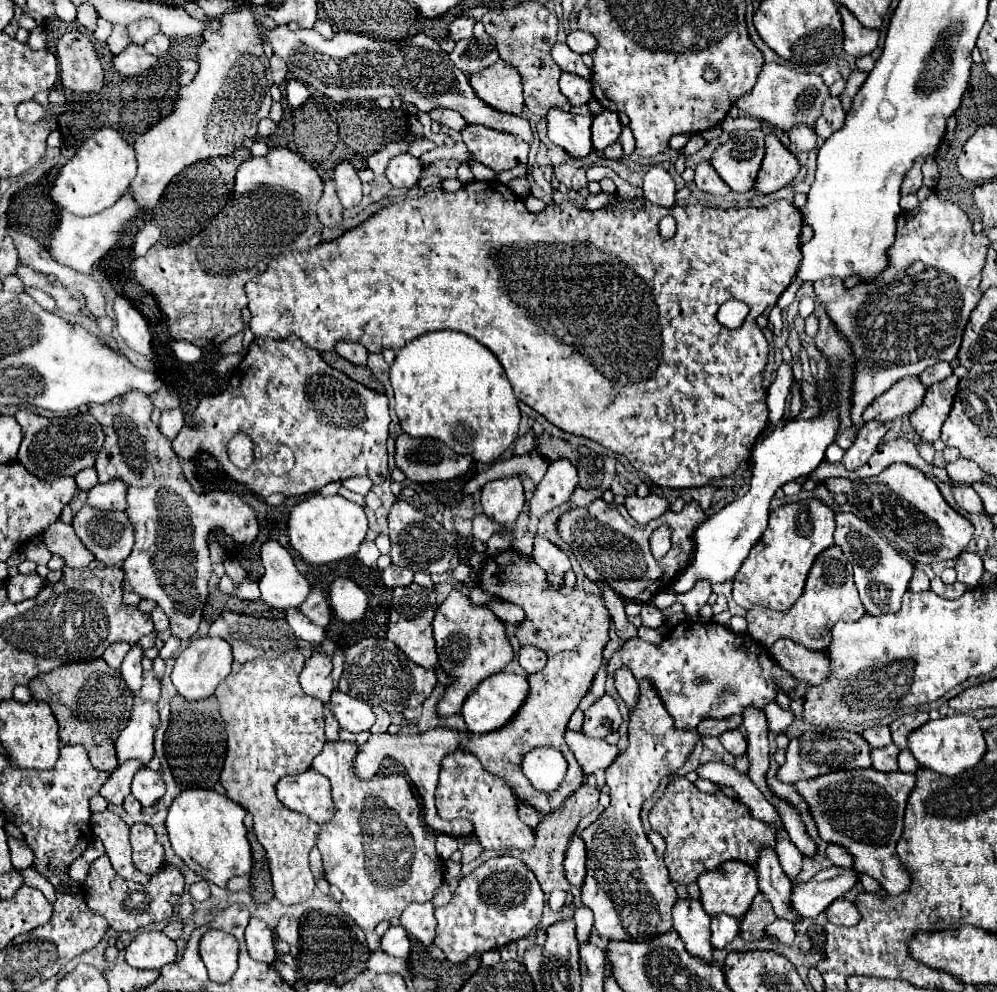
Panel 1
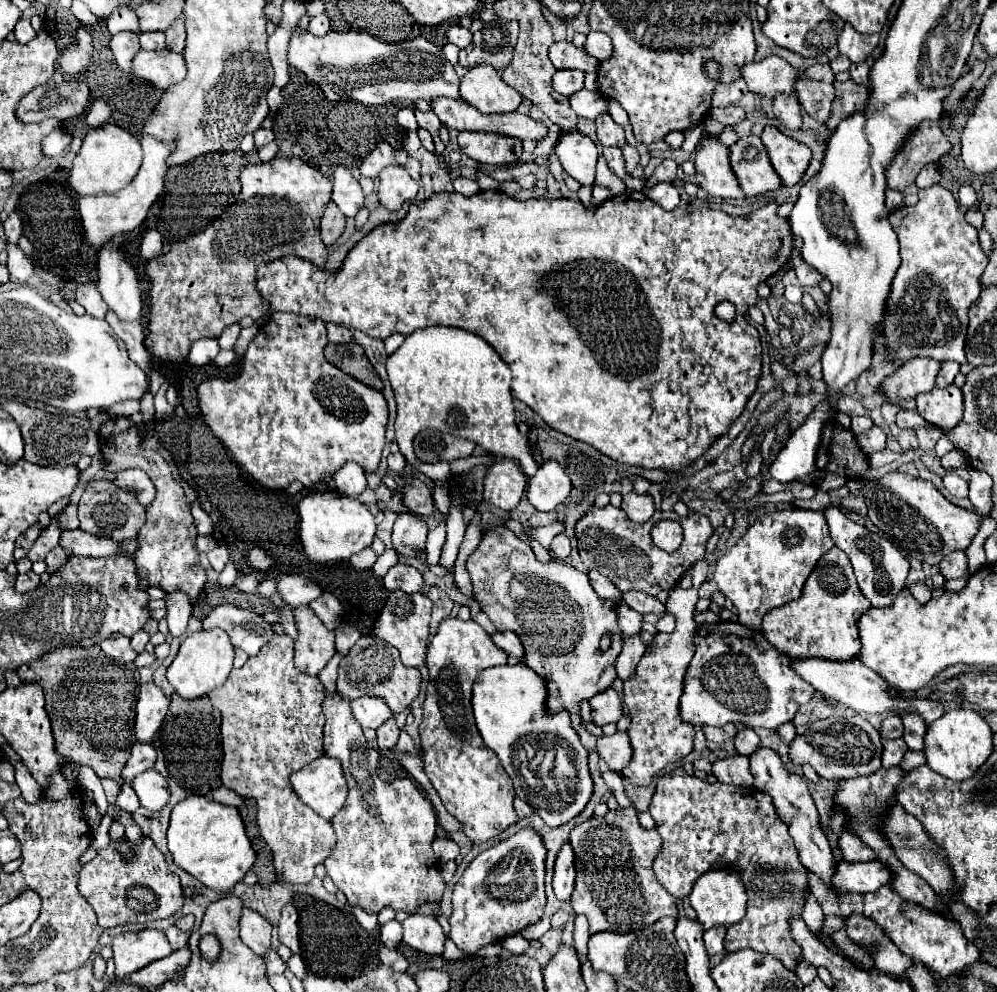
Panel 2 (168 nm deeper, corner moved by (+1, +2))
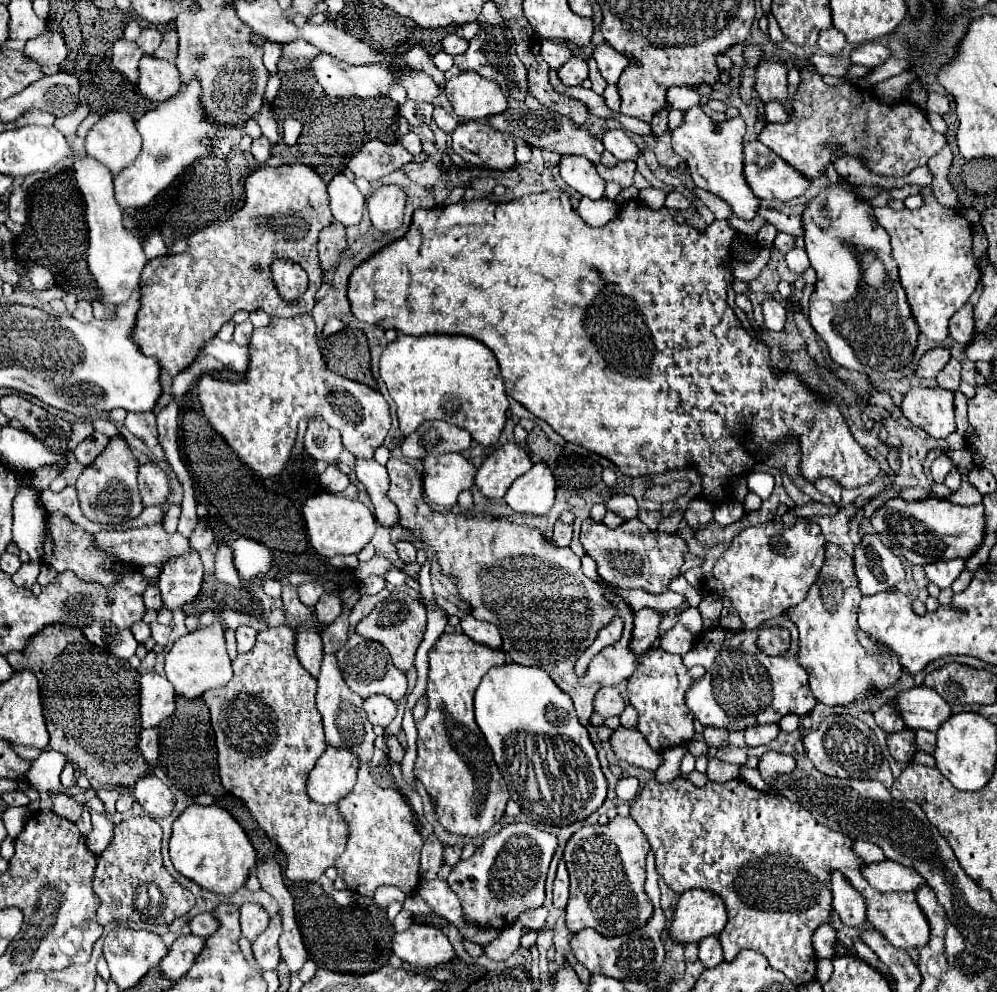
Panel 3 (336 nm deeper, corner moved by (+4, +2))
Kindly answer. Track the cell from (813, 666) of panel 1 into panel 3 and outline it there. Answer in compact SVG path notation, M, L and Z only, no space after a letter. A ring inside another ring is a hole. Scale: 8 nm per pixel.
M926 686L896 694L896 702L906 726L914 730L922 728L936 732L952 716L952 708L944 702L944 698Z

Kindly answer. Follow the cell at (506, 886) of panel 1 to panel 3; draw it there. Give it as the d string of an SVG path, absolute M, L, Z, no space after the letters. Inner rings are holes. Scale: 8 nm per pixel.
M512 822L498 834L486 838L468 860L460 860L452 866L446 882L458 896L470 922L490 928L506 928L522 912L542 906L546 872L556 848L558 840L554 834L528 822Z

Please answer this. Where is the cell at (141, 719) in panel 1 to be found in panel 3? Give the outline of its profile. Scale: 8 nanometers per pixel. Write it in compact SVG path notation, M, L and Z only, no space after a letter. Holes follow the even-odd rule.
M156 672L140 674L140 718L142 728L158 726L174 712L174 686Z

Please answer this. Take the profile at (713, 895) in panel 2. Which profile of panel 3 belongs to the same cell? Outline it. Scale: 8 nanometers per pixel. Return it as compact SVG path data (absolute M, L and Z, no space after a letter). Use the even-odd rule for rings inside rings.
M686 890L676 902L668 936L686 946L698 944L706 936L718 936L726 926L726 906L722 898L708 890Z

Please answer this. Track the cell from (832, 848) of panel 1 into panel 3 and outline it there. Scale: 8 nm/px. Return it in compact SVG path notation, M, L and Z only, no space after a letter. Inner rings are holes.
M856 840L856 842L854 842L854 852L856 852L866 864L874 864L874 862L884 862L884 860L886 860L882 848L880 848L878 844L872 844L872 842Z

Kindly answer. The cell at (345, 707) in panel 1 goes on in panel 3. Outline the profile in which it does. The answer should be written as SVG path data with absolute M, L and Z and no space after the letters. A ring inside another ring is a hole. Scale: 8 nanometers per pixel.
M370 696L364 700L364 710L368 712L368 720L374 726L388 726L396 716L396 704L386 696Z

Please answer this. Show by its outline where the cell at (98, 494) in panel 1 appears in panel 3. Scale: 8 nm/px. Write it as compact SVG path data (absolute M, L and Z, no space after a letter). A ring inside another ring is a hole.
M152 460L140 466L138 484L140 484L140 496L144 506L164 506L172 492L168 474Z

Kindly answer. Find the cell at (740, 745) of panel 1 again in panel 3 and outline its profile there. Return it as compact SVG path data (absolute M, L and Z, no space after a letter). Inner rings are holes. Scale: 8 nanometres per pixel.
M758 724L758 726L750 726L744 734L746 734L746 744L748 746L762 746L762 744L770 744L780 732L778 724Z

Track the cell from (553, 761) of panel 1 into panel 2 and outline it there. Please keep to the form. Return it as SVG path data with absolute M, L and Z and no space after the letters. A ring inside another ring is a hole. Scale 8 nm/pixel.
M527 664L493 666L477 676L471 704L477 730L511 776L515 794L525 800L549 826L561 826L575 818L585 808L593 792L593 780L587 768L587 752L581 746L577 732L569 724L569 714L561 712L553 718L545 714L545 682L541 682L541 678ZM561 744L567 744L567 752L571 754L571 762L575 766L575 786L571 792L561 792L561 788L545 788L543 780L537 776L537 768L545 752L555 750Z

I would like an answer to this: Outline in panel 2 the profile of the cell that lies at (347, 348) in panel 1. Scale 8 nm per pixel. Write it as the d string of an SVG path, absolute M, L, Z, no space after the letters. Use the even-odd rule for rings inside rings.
M333 322L327 324L327 338L333 344L349 344L349 342L353 342L351 330L349 328L343 328L343 326L337 326Z

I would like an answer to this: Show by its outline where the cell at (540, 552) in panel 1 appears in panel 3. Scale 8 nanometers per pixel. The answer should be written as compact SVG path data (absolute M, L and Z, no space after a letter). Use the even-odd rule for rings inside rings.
M558 520L554 526L554 544L556 546L570 546L570 538L572 538L572 526Z

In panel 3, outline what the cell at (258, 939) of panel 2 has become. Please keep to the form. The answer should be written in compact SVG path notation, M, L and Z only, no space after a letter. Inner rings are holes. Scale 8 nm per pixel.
M244 904L244 906L240 906L242 936L246 936L250 942L254 942L254 938L258 934L262 934L262 930L266 930L268 920L270 920L270 916L260 904Z

